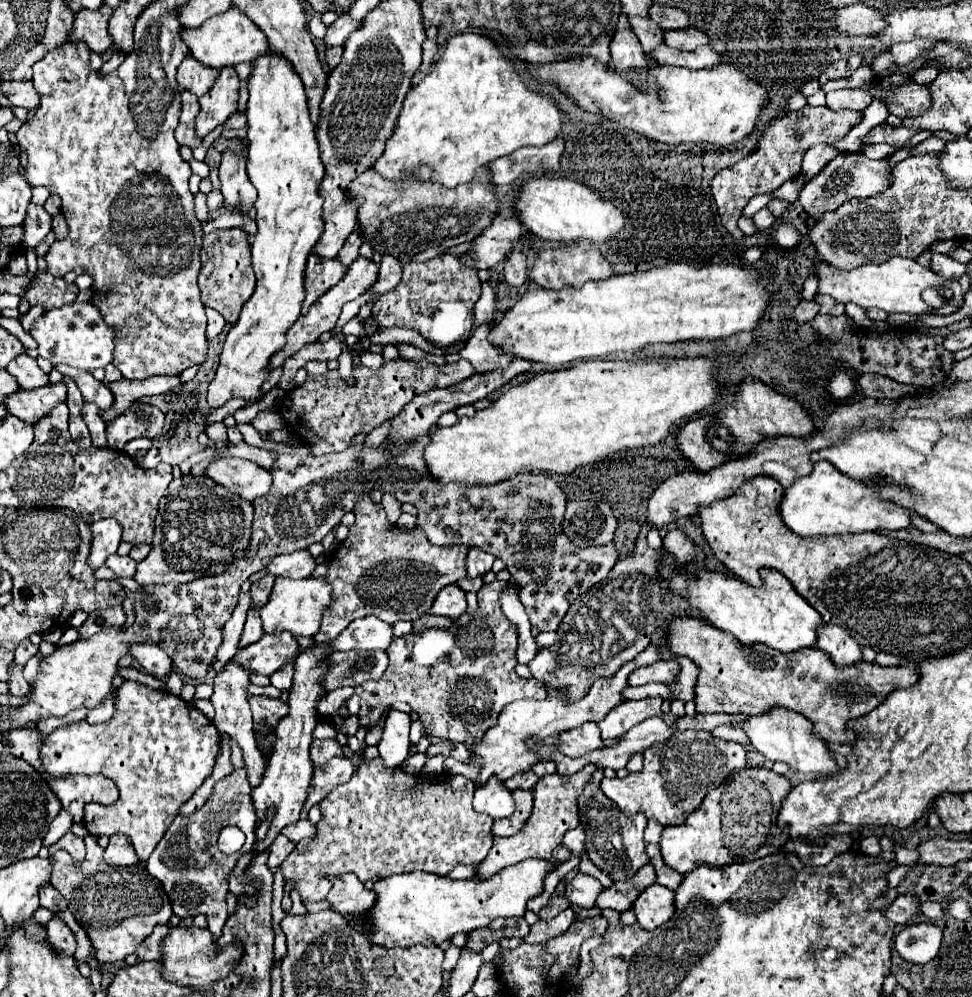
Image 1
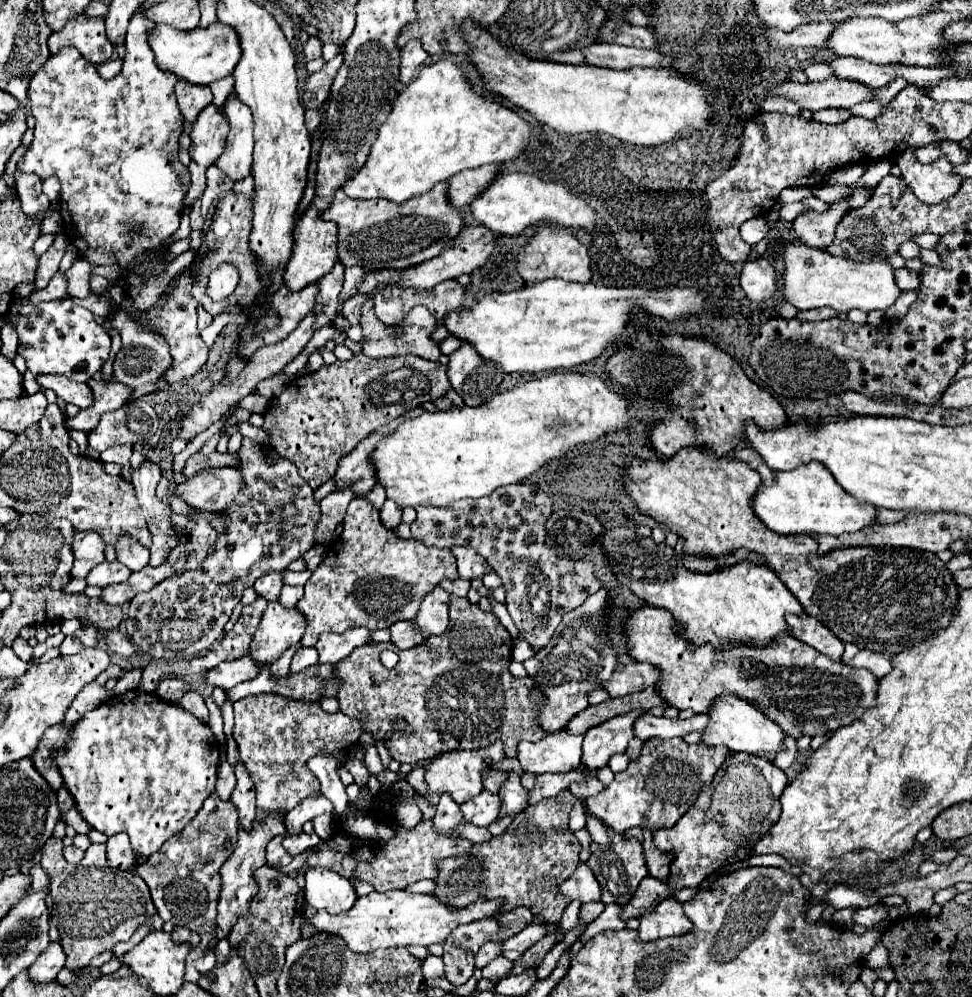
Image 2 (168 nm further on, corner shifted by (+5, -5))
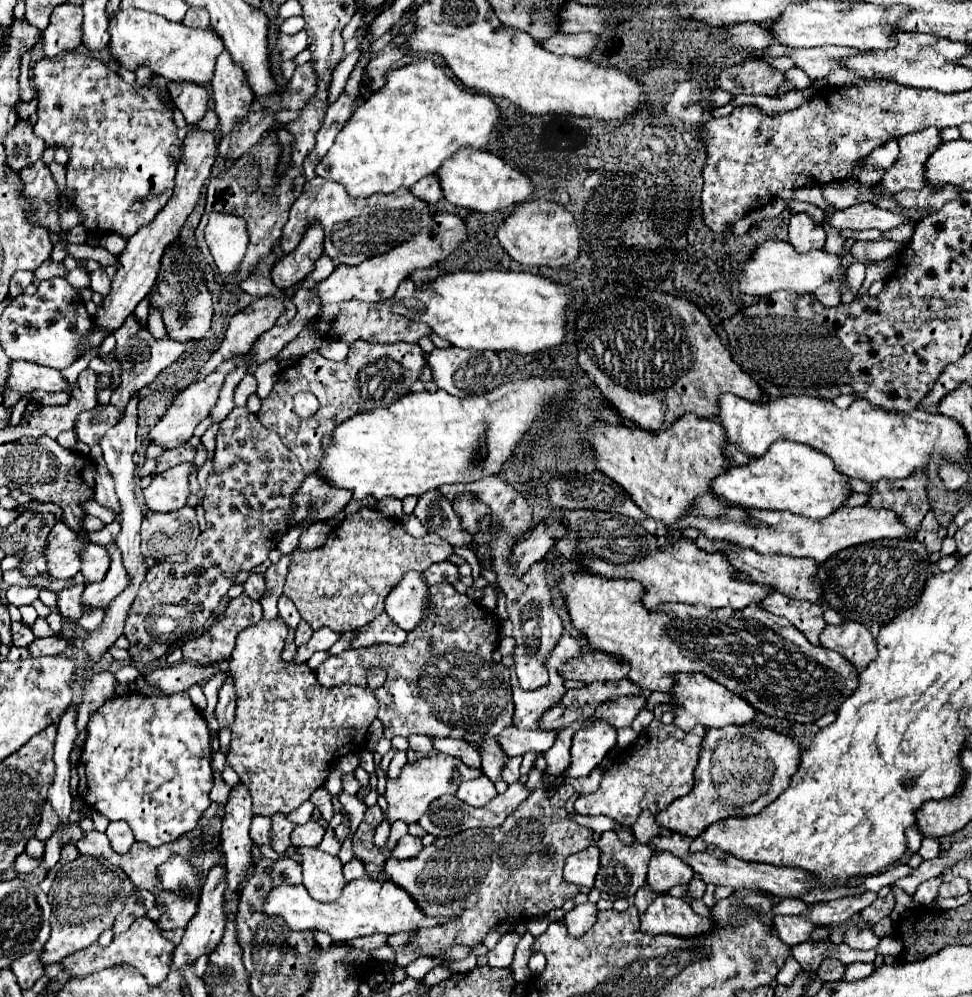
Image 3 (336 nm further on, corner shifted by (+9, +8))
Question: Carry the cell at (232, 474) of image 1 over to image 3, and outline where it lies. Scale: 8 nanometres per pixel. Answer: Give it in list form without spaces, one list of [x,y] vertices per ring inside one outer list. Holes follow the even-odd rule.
[[[194,463],[176,465],[152,479],[144,489],[144,505],[154,513],[168,513],[182,509],[190,495],[188,477],[196,471]]]

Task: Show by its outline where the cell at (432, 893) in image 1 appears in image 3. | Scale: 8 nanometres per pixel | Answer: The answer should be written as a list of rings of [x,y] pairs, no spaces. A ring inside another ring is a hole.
[[[354,879],[346,883],[342,895],[332,903],[312,899],[304,885],[280,885],[270,891],[268,899],[262,905],[262,911],[266,915],[282,917],[294,931],[324,931],[334,941],[348,941],[352,937],[374,933],[394,935],[402,931],[418,931],[422,927],[434,927],[448,920],[443,917],[424,917],[408,893],[402,893],[402,889],[392,885],[392,881],[374,879]]]

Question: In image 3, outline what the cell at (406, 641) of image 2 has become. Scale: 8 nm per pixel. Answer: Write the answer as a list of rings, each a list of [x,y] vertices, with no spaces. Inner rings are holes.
[[[384,613],[370,621],[368,625],[356,629],[356,637],[350,643],[350,649],[360,649],[360,647],[370,647],[378,643],[392,643],[392,645],[402,645],[406,641],[406,631],[400,629],[398,625],[392,625]]]

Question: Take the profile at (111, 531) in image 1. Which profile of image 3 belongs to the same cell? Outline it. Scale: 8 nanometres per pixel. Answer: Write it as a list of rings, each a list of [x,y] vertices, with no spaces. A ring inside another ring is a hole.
[[[56,523],[48,535],[46,547],[46,575],[54,579],[70,579],[80,571],[80,545],[88,545],[86,537],[80,537],[64,523]]]

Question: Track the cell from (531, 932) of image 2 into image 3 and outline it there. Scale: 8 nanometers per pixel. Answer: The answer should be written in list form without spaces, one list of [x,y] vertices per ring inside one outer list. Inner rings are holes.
[[[514,931],[506,933],[498,941],[498,945],[492,951],[488,951],[488,967],[508,967],[514,959],[514,949],[516,949],[518,941],[520,941],[520,937]]]

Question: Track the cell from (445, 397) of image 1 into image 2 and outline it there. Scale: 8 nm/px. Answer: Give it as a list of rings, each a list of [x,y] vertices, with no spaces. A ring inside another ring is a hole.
[[[416,406],[416,408],[408,410],[406,414],[394,418],[386,426],[380,426],[368,438],[364,438],[350,454],[346,454],[340,460],[338,470],[336,470],[336,488],[344,488],[346,482],[350,482],[356,496],[368,494],[370,488],[376,484],[376,468],[374,468],[374,462],[372,462],[372,452],[376,450],[376,444],[382,438],[386,438],[386,434],[390,436],[392,430],[396,430],[400,422],[412,420],[412,418],[416,418],[422,412],[424,412],[424,408]]]

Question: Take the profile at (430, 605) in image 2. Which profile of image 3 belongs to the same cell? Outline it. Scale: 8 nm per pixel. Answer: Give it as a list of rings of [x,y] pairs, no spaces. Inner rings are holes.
[[[404,573],[400,583],[390,591],[384,601],[384,611],[392,623],[404,631],[412,631],[424,617],[424,605],[428,603],[428,585],[420,573]]]

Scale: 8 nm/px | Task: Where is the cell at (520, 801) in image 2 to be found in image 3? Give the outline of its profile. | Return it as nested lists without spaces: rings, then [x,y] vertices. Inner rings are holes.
[[[438,583],[428,589],[430,603],[426,617],[412,629],[402,645],[376,645],[370,649],[348,649],[340,655],[328,657],[318,665],[316,677],[320,685],[366,685],[368,667],[382,667],[388,673],[386,683],[374,691],[374,697],[380,703],[378,719],[384,723],[384,737],[392,739],[396,735],[408,737],[412,733],[424,733],[430,737],[454,737],[475,745],[482,758],[482,771],[492,781],[500,781],[502,767],[506,763],[496,737],[504,727],[512,725],[512,689],[510,689],[510,671],[502,663],[492,659],[492,653],[498,645],[498,621],[496,615],[472,601],[470,597],[458,593],[452,585]]]

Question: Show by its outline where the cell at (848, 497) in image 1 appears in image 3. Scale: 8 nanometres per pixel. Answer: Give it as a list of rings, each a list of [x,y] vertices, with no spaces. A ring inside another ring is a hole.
[[[778,439],[762,457],[750,459],[746,465],[730,467],[710,481],[710,489],[716,497],[724,501],[768,511],[790,511],[810,519],[826,517],[828,513],[842,507],[844,499],[850,495],[848,479],[836,473],[832,459],[806,445]],[[746,501],[746,503],[742,503]]]

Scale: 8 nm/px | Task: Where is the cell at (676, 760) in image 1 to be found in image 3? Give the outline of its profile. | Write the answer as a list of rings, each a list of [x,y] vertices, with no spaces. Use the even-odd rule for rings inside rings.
[[[654,719],[646,733],[636,739],[636,745],[624,751],[614,765],[604,771],[602,783],[594,793],[578,797],[574,803],[576,813],[580,815],[606,815],[622,825],[632,827],[640,811],[650,809],[652,813],[662,811],[674,799],[684,797],[694,785],[694,767],[702,749],[704,729],[698,725],[684,733],[676,725],[664,725],[660,719]]]

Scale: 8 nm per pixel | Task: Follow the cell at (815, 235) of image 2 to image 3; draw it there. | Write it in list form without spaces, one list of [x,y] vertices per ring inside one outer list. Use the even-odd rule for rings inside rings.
[[[792,213],[788,227],[788,243],[800,251],[808,253],[812,249],[822,249],[826,241],[826,233],[822,225],[816,225],[806,213]]]

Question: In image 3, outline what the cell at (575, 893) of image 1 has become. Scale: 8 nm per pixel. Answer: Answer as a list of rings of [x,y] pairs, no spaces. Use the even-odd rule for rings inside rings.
[[[592,843],[588,851],[580,851],[568,857],[564,865],[564,879],[568,883],[592,887],[598,867],[600,867],[600,849],[596,847],[596,843]]]

